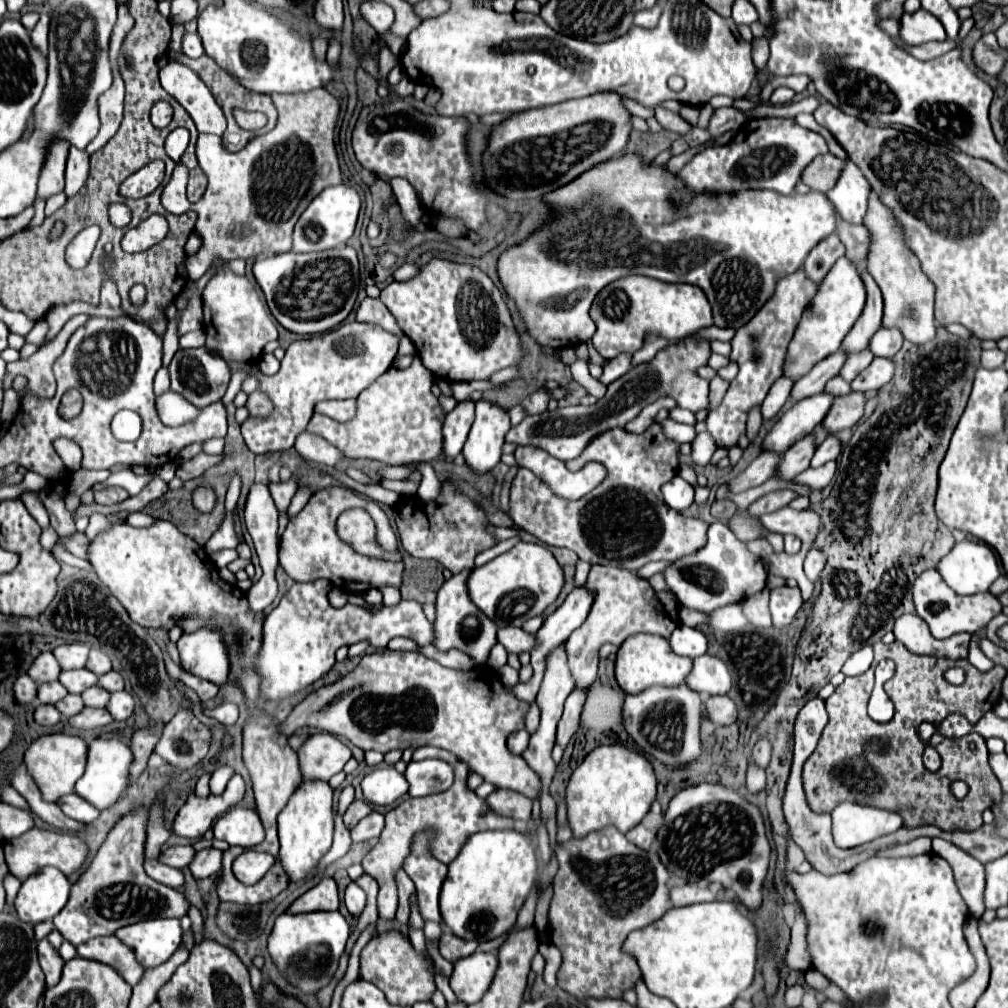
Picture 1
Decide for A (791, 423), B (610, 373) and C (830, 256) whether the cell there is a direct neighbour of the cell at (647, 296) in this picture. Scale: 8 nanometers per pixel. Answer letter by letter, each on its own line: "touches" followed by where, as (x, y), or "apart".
A: apart
B: touches (620, 353)
C: apart

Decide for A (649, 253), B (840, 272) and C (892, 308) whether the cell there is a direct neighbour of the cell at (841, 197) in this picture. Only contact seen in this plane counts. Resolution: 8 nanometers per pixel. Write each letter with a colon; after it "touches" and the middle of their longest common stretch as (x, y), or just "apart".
A: touches (832, 202)
B: apart
C: touches (867, 207)

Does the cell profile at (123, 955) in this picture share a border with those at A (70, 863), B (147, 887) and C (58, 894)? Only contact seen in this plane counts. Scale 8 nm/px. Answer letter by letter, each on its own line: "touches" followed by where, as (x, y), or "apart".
A: apart
B: touches (95, 937)
C: apart

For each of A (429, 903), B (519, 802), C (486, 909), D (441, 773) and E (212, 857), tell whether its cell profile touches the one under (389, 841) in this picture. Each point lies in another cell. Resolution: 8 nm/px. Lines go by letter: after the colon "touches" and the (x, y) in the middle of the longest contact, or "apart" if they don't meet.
A: touches (427, 848)
B: touches (499, 813)
C: touches (475, 833)
D: touches (439, 791)
E: apart

